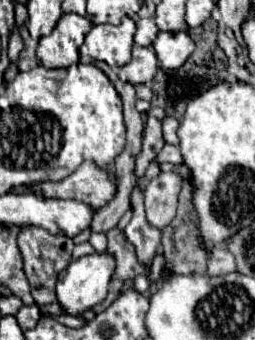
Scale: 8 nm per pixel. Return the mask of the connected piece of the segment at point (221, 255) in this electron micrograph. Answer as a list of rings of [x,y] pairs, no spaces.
[[[226,247],[214,249],[208,259],[208,275],[228,275],[234,271],[236,271],[234,255],[230,255],[230,251],[226,251]]]

